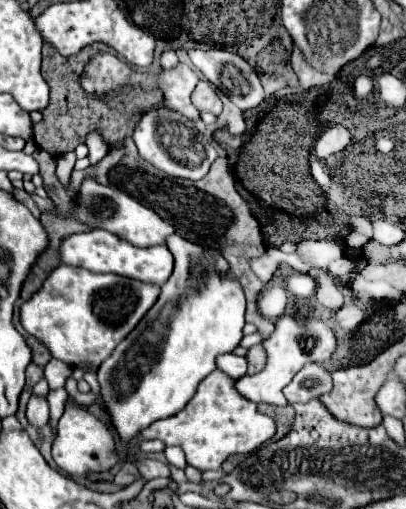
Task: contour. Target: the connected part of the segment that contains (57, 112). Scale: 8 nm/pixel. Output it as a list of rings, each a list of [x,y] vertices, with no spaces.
[[[47,46],[43,48],[43,66],[41,66],[41,74],[45,78],[45,82],[51,88],[51,100],[49,106],[41,112],[43,120],[39,124],[35,124],[35,132],[33,132],[33,140],[39,148],[47,150],[49,154],[53,154],[55,158],[67,152],[73,152],[79,144],[85,144],[87,134],[91,134],[93,130],[97,130],[105,144],[109,148],[121,146],[125,138],[133,136],[133,130],[137,126],[137,122],[143,116],[145,108],[153,108],[159,100],[161,94],[159,90],[153,90],[149,94],[139,94],[139,98],[127,98],[125,92],[121,92],[121,96],[113,98],[111,102],[101,102],[101,100],[89,100],[81,86],[79,86],[79,76],[83,72],[85,62],[89,60],[89,56],[93,56],[95,52],[89,50],[81,50],[75,56],[69,56],[67,60],[59,54],[55,54],[53,50],[49,50]]]

